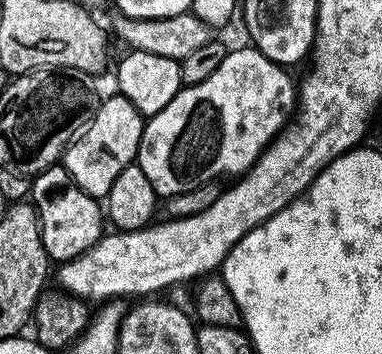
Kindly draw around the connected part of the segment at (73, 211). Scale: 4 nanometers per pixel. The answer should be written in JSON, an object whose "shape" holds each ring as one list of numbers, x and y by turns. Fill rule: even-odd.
{"shape":[[61,163,53,164,32,178,31,204,41,224,43,247,53,263,82,257,103,236,104,225,107,225,102,202,83,192]]}

